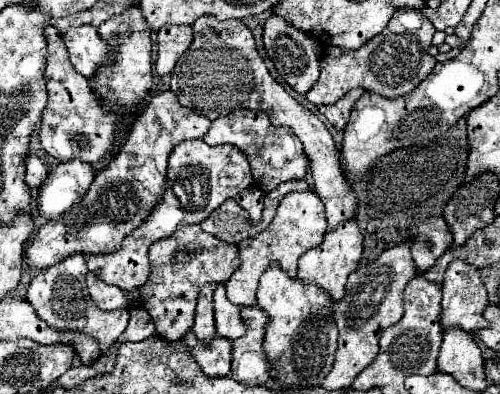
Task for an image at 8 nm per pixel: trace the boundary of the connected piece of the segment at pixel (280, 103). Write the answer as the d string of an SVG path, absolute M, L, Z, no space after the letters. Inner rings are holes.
M213 16L197 18L193 24L195 40L189 50L177 60L171 72L171 90L177 94L181 104L189 106L193 112L207 116L209 120L227 116L235 108L265 110L273 126L289 126L295 136L303 142L305 154L311 160L311 172L315 180L315 190L325 204L329 228L355 216L357 198L343 178L335 142L325 128L325 124L311 110L303 108L287 90L273 80L265 62L255 50L255 40L251 30L241 20L219 22Z

